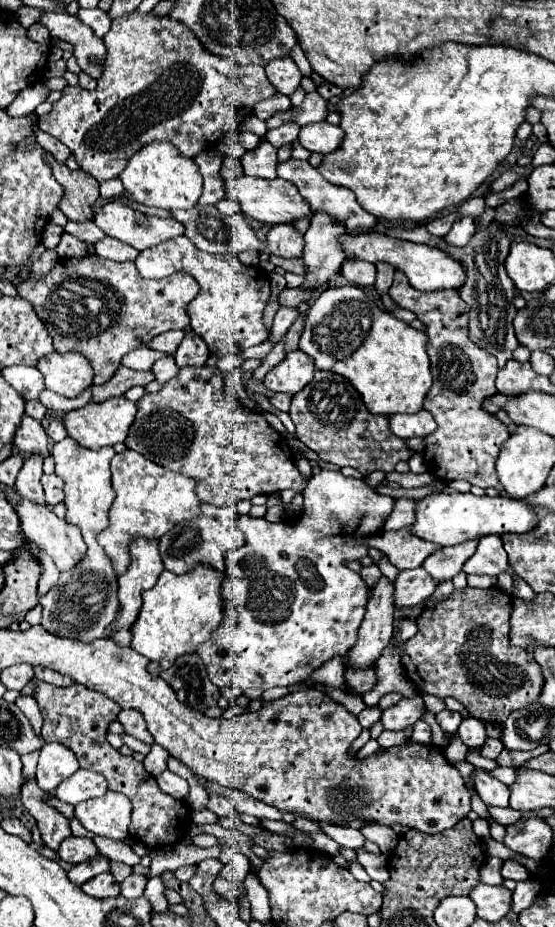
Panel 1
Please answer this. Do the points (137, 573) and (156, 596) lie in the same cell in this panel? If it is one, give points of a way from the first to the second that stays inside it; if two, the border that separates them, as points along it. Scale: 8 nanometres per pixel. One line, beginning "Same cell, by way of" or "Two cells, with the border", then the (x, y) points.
Two cells, with the border (130, 646), (130, 628), (137, 620), (139, 609), (141, 609), (142, 592), (154, 587), (157, 579), (159, 579), (159, 575), (165, 570)

